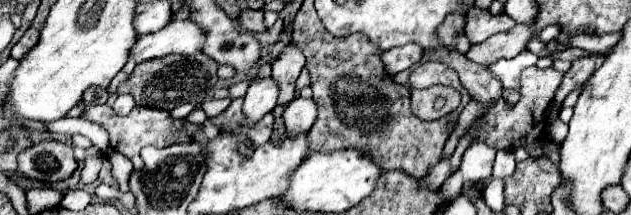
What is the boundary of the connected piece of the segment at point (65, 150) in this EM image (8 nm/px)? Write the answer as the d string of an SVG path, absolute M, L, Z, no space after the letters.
M42 140L18 154L18 172L40 182L60 182L76 170L76 158L70 144Z

